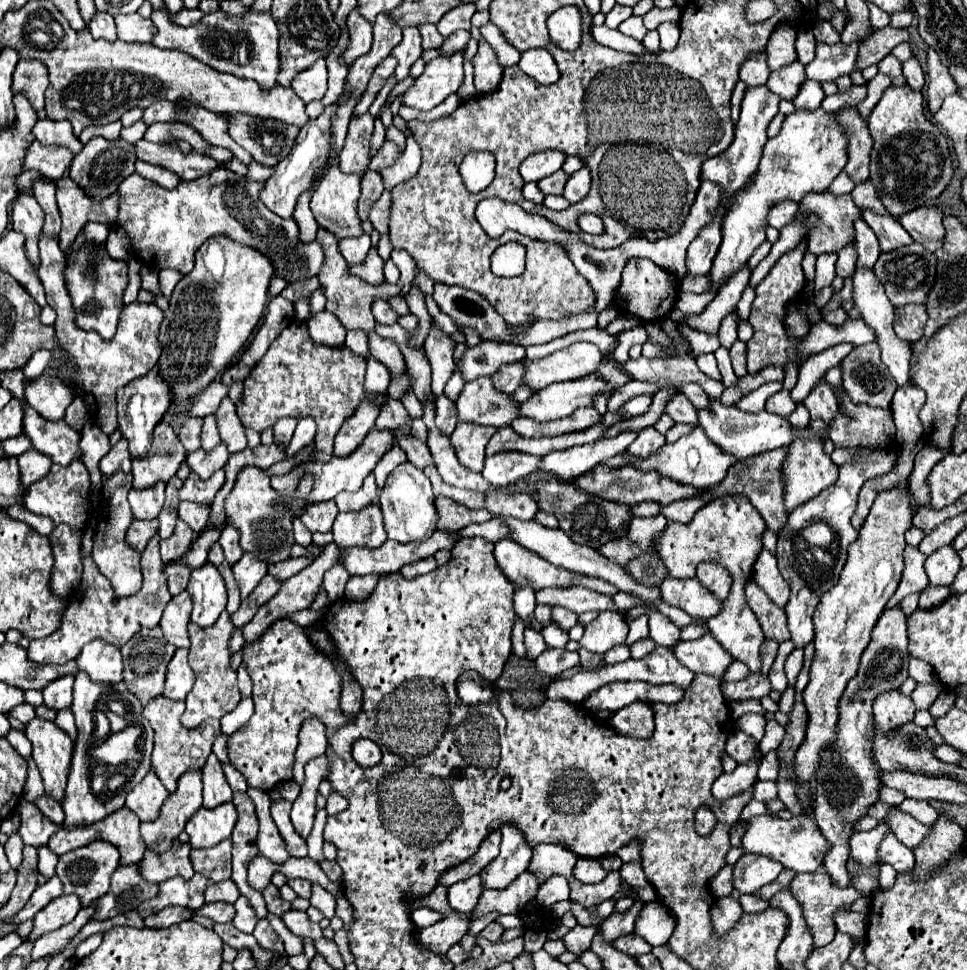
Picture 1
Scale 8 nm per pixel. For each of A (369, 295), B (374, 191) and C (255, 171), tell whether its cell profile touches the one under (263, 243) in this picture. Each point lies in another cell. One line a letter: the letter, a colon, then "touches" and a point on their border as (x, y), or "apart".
A: touches (324, 255)
B: apart
C: touches (254, 181)

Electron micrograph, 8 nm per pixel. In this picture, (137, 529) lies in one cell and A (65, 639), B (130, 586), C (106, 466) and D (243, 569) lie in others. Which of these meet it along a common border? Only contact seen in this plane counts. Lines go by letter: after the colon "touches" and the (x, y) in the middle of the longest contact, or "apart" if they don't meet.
A: touches (148, 542)
B: touches (126, 540)
C: apart
D: apart

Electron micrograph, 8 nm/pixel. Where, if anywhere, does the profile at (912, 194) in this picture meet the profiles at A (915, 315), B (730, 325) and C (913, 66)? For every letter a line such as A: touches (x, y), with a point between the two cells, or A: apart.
A: apart
B: apart
C: touches (912, 87)

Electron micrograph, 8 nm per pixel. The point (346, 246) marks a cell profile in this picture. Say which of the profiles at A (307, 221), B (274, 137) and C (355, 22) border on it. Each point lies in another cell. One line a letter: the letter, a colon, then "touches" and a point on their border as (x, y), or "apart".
A: apart
B: apart
C: apart

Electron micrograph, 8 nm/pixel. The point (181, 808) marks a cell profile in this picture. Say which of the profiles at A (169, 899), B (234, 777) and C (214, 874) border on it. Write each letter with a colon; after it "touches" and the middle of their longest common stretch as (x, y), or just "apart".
A: apart
B: apart
C: apart

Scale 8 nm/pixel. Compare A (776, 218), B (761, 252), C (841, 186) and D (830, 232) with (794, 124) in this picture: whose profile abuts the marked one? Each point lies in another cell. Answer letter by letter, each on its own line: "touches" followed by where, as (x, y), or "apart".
A: touches (778, 202)
B: touches (754, 250)
C: touches (834, 179)
D: touches (811, 191)

